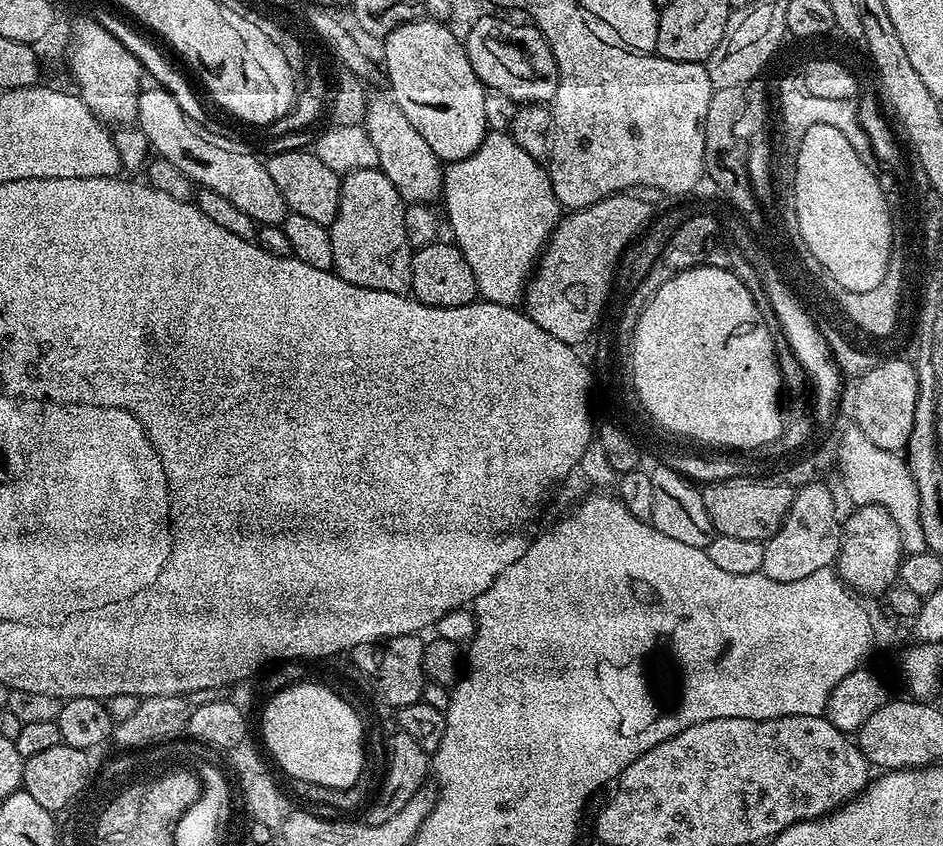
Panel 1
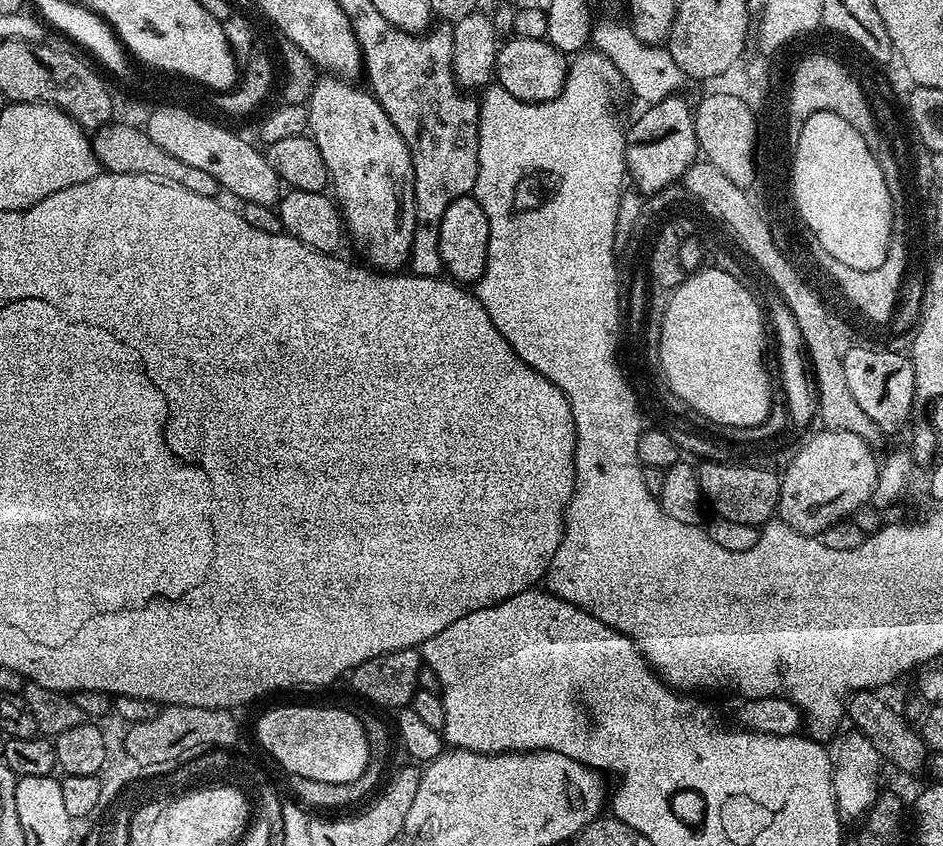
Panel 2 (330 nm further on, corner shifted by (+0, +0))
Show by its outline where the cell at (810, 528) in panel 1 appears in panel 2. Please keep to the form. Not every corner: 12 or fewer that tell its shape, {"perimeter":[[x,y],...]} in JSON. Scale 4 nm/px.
{"perimeter":[[820,430],[780,476],[779,519],[816,538],[871,501],[878,456]]}

